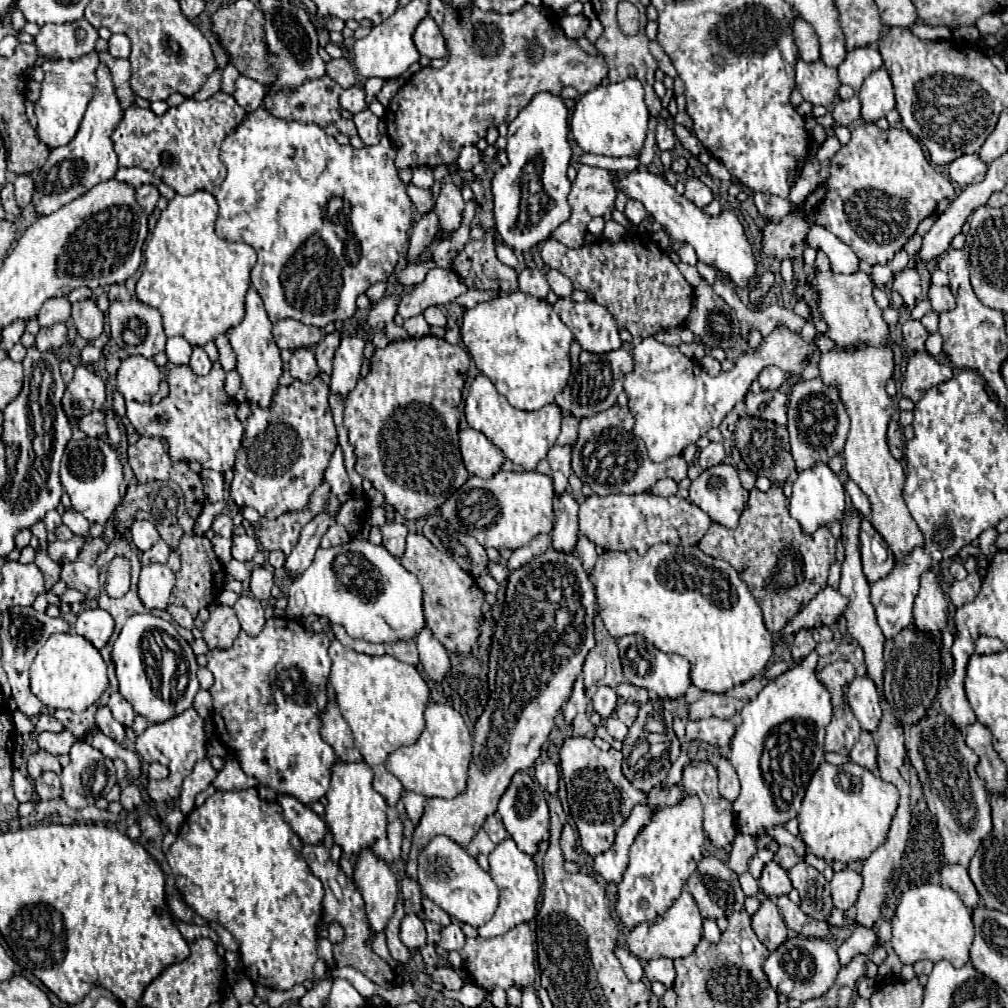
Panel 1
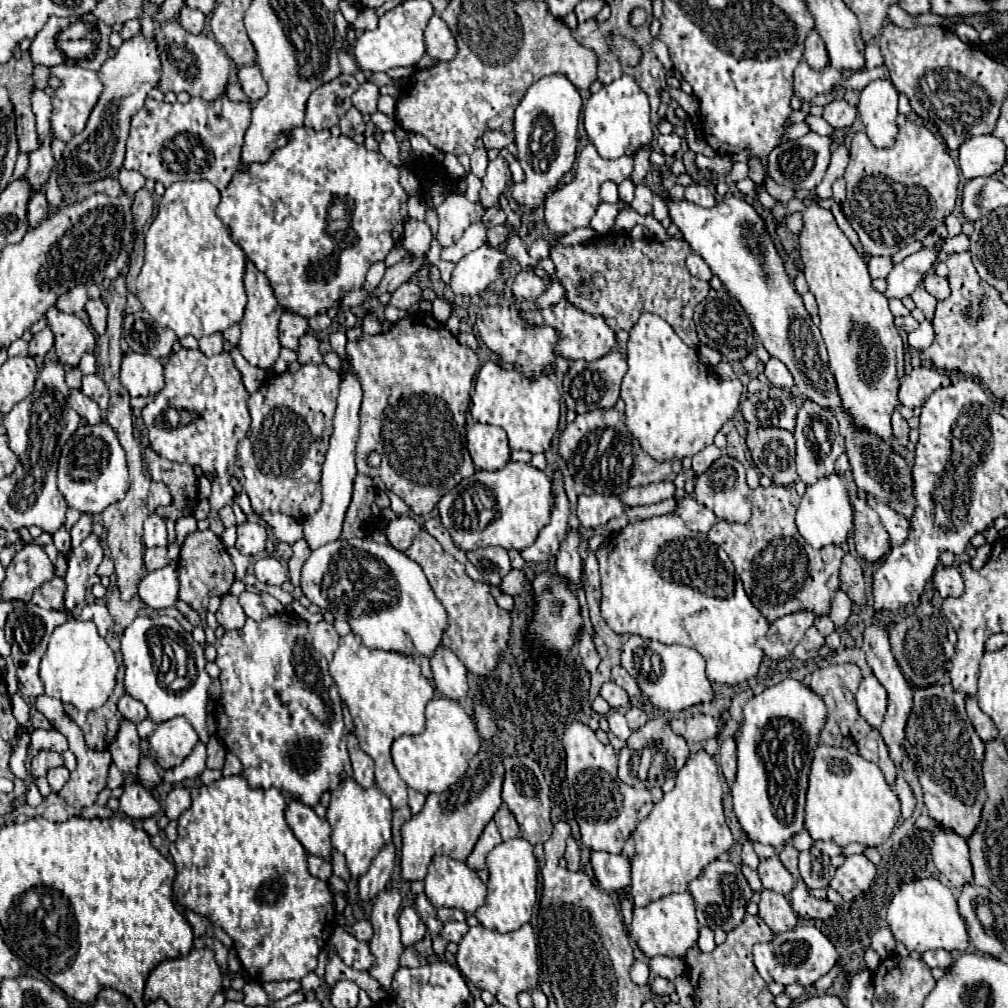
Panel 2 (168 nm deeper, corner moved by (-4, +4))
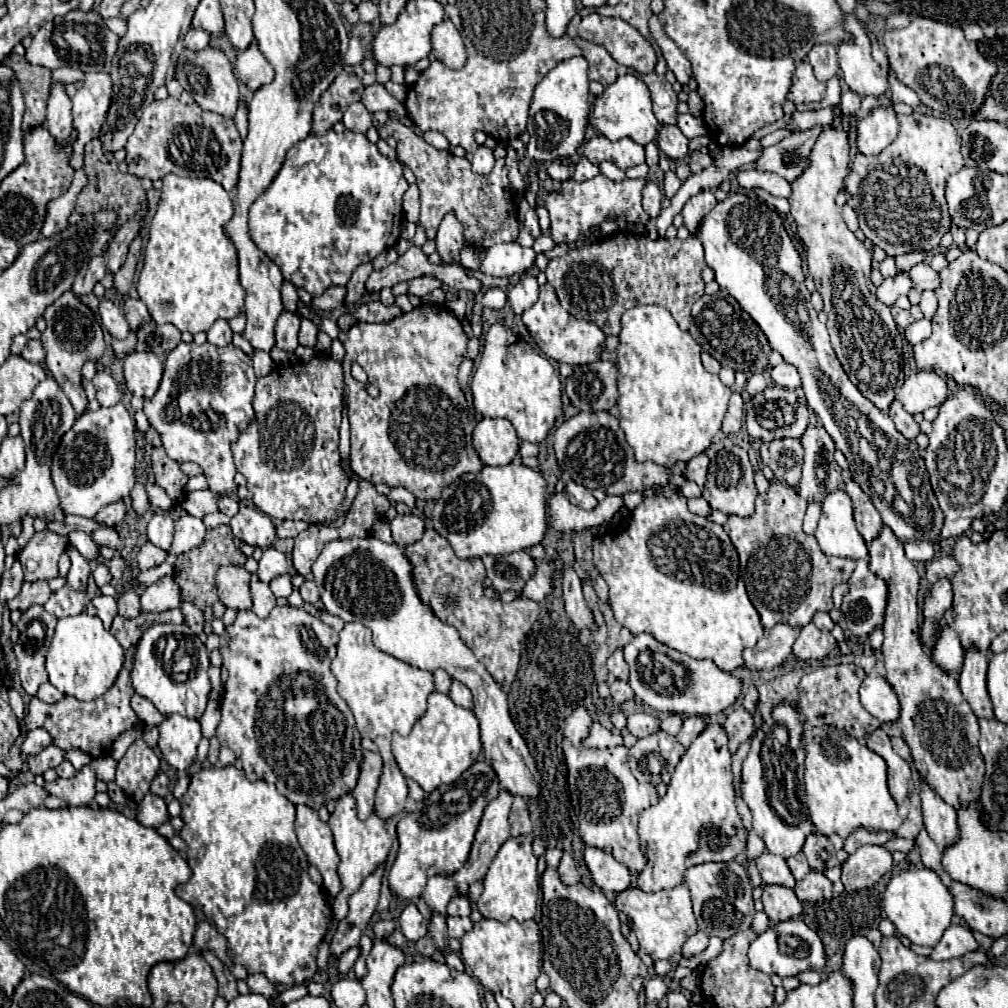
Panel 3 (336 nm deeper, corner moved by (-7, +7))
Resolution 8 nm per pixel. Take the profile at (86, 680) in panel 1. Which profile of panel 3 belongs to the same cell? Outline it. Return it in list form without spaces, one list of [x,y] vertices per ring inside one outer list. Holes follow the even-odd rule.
[[[80,613],[58,621],[46,655],[46,671],[50,683],[64,695],[72,695],[80,701],[100,699],[114,685],[122,663],[124,651],[120,643],[102,627],[102,621],[98,617]]]

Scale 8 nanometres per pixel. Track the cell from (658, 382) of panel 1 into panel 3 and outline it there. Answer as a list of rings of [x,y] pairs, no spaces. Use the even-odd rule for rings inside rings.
[[[638,305],[624,313],[622,331],[618,345],[618,407],[620,407],[620,427],[626,433],[628,443],[636,453],[636,461],[654,461],[658,465],[674,465],[676,461],[690,461],[694,455],[700,455],[712,443],[712,437],[722,427],[726,415],[730,389],[720,381],[718,375],[712,375],[704,369],[700,361],[700,347],[692,347],[692,337],[686,331],[680,331],[678,323],[658,305]]]

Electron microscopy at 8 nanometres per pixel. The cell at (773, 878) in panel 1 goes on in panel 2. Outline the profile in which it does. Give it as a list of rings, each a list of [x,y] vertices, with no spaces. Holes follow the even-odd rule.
[[[773,854],[771,858],[761,860],[757,872],[759,872],[759,878],[763,882],[763,888],[769,888],[769,890],[779,892],[783,896],[787,896],[793,890],[793,886],[795,886],[795,878],[781,864],[777,854]]]

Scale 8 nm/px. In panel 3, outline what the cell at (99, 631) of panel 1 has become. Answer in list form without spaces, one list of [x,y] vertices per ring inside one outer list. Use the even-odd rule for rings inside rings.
[[[96,595],[96,597],[94,597],[87,606],[86,612],[89,615],[98,615],[98,617],[102,619],[104,627],[106,627],[106,629],[110,629],[112,619],[114,619],[114,615],[118,613],[116,599],[114,599],[114,597],[106,597],[106,595]]]

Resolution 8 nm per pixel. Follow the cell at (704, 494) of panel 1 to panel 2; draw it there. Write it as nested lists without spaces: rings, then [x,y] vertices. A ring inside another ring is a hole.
[[[731,456],[717,458],[705,474],[695,480],[695,500],[715,512],[719,520],[727,522],[747,522],[751,518],[751,502],[749,502],[749,486],[745,482],[745,468]]]

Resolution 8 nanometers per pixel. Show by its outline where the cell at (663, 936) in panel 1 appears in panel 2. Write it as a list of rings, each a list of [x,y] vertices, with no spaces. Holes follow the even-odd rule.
[[[689,892],[669,894],[643,908],[635,906],[629,934],[647,958],[655,958],[655,956],[683,958],[687,950],[697,944],[699,938],[699,922],[695,918],[695,904],[691,894]]]

